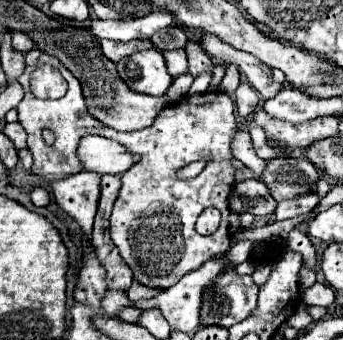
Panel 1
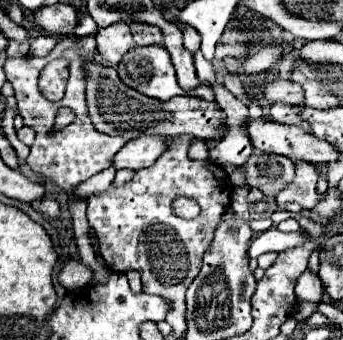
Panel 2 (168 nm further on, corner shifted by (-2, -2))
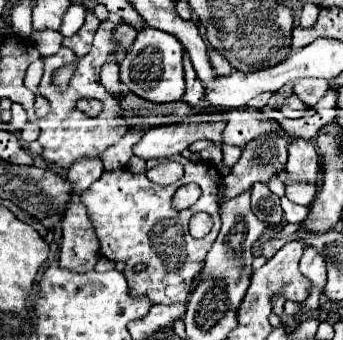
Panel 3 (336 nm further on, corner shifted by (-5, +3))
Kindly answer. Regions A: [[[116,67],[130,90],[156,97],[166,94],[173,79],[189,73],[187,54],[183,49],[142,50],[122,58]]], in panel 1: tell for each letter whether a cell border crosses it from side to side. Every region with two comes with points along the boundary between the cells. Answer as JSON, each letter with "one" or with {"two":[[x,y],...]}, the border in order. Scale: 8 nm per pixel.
{"A":{"two":[[162,51],[167,73],[172,79]]}}

